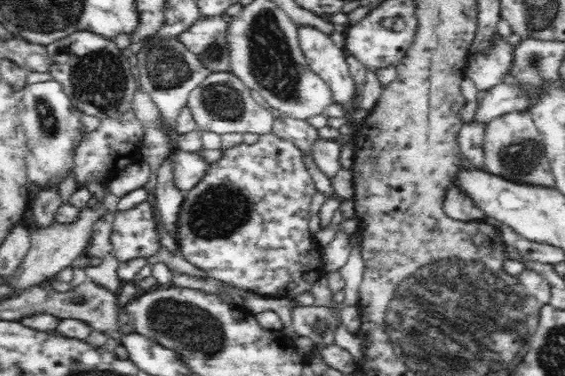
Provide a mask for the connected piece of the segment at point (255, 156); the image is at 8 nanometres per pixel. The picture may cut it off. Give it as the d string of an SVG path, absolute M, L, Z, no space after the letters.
M273 131L259 134L258 140L254 144L246 144L246 142L240 141L239 144L220 149L222 154L220 154L218 161L207 163L202 176L194 184L194 188L183 193L182 202L178 206L178 214L174 218L174 224L171 225L171 234L173 234L174 242L177 245L178 254L182 254L182 258L186 262L190 262L192 266L206 272L207 276L225 280L230 284L234 284L234 287L246 288L248 292L262 296L287 297L293 301L297 295L309 291L313 282L317 280L320 272L322 272L320 247L317 246L313 234L308 229L308 221L311 217L308 213L308 204L318 191L304 163L304 154L298 146L294 145L292 140L286 139L284 136L278 136Z

